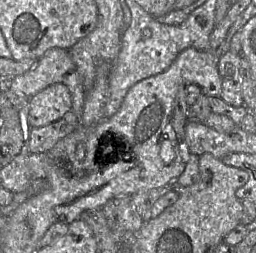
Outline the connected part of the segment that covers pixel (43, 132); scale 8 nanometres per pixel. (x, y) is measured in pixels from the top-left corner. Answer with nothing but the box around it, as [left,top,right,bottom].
[29,110,79,153]

